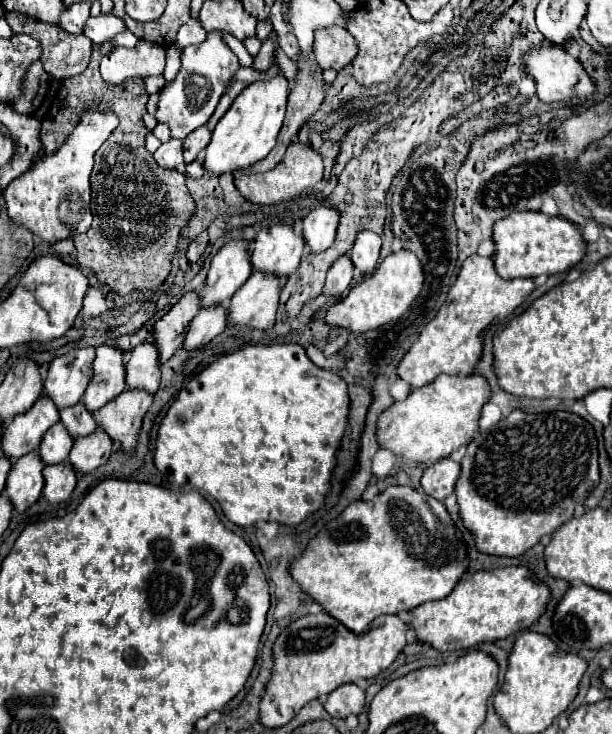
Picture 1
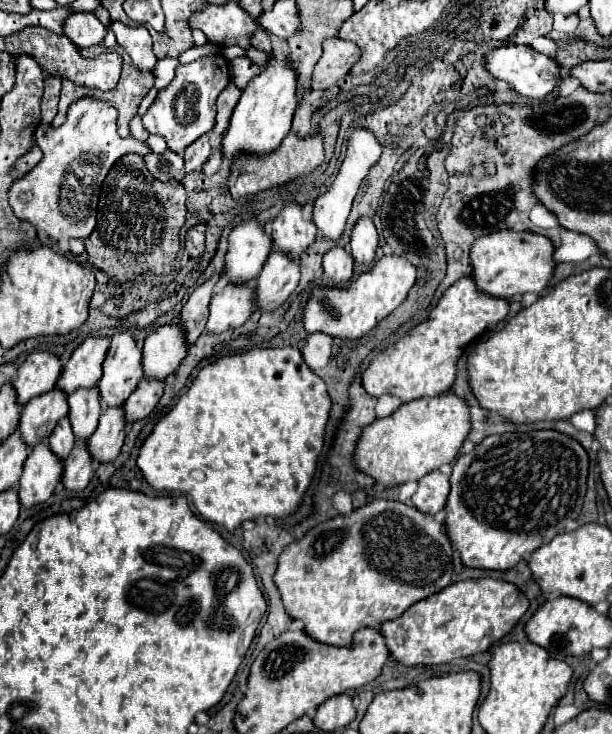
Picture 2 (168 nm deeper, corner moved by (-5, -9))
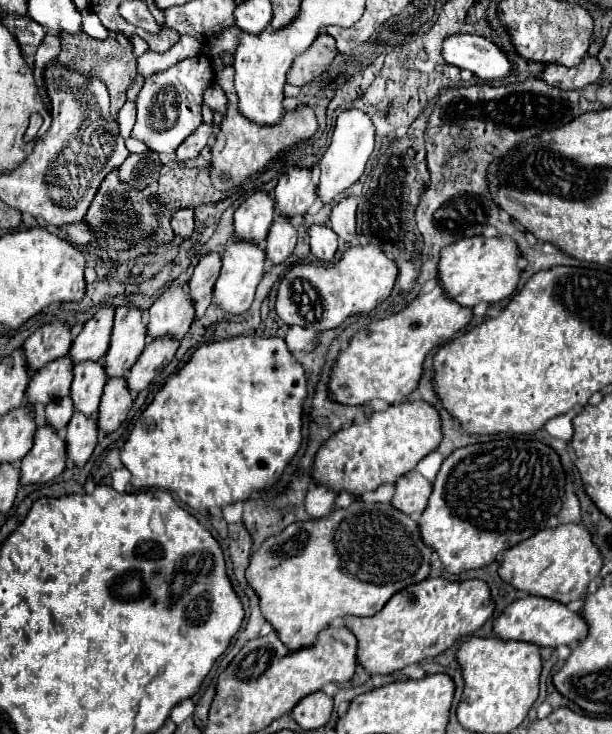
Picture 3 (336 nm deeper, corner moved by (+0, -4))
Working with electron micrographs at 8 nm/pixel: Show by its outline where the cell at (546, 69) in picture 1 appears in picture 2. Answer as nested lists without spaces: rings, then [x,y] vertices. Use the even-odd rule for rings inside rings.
[[[501,46],[483,54],[483,66],[497,80],[505,80],[511,90],[529,98],[545,98],[559,84],[559,66],[547,54],[535,52],[529,46]]]

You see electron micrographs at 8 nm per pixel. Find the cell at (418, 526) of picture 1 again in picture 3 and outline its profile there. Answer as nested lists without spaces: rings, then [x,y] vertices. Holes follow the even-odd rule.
[[[354,499],[346,509],[336,509],[324,519],[312,519],[304,523],[296,521],[280,535],[264,541],[264,545],[250,559],[246,579],[260,595],[262,613],[278,631],[282,643],[286,643],[288,649],[298,651],[314,645],[320,631],[324,631],[332,621],[348,615],[370,617],[378,613],[400,589],[428,579],[432,555],[434,549],[424,543],[420,527],[410,515],[400,513],[392,503],[364,503],[362,499]]]

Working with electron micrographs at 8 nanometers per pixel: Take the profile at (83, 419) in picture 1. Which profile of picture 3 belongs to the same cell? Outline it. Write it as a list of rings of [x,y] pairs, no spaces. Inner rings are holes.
[[[82,361],[82,365],[74,367],[74,381],[70,389],[70,397],[74,401],[74,411],[92,417],[98,411],[102,389],[108,381],[108,375],[102,363]]]

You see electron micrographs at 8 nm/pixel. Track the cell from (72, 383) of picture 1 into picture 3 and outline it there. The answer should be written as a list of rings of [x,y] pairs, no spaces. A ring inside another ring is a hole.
[[[102,307],[96,315],[82,327],[78,337],[72,341],[68,357],[72,365],[82,361],[100,361],[110,345],[110,331],[112,331],[112,317],[114,307]]]

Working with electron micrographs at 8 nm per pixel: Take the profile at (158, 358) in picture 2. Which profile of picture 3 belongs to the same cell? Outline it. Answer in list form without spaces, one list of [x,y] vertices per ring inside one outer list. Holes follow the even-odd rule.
[[[166,287],[160,299],[148,311],[148,337],[172,337],[182,341],[194,321],[194,307],[190,295],[182,287]]]

